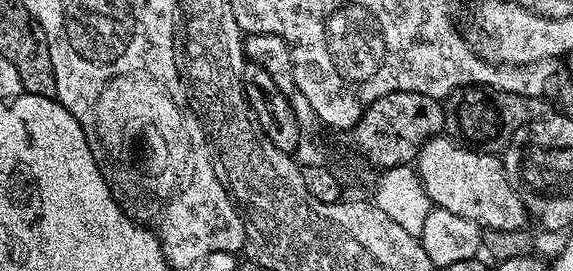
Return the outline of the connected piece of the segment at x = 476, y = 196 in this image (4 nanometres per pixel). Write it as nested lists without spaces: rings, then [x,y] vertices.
[[[440,134],[424,142],[419,149],[417,171],[434,207],[461,214],[478,224],[480,229],[517,230],[528,223],[527,207],[513,186],[509,186],[502,159],[498,155],[464,146]]]

